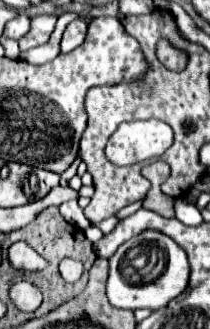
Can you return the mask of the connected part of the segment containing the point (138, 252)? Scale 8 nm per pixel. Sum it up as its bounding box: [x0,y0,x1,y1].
[108,230,188,310]

